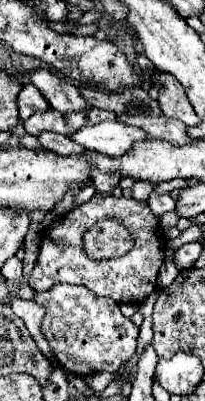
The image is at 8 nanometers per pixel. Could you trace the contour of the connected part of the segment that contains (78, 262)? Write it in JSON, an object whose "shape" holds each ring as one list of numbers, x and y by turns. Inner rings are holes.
{"shape":[[94,194,90,202,68,212,54,228,48,228,42,234,40,254,28,278,28,284,38,292,48,290,54,282,82,284,92,292,96,292,98,296,108,296,118,304,140,304,156,290,158,270,164,262,164,252,166,252,166,240,162,236,160,222,146,204,140,204,134,198,124,198,124,196,114,198,114,196],[106,218,116,218,130,234,134,234,134,246,122,258,96,262,84,254,82,234,86,228]]}

